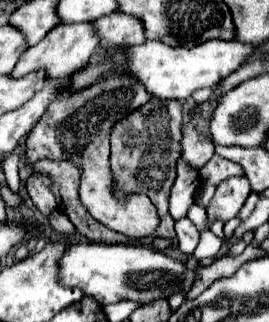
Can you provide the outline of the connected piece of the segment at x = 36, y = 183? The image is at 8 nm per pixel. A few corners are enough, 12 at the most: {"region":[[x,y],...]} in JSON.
{"region":[[31,174],[25,188],[43,216],[57,202],[49,178]]}

